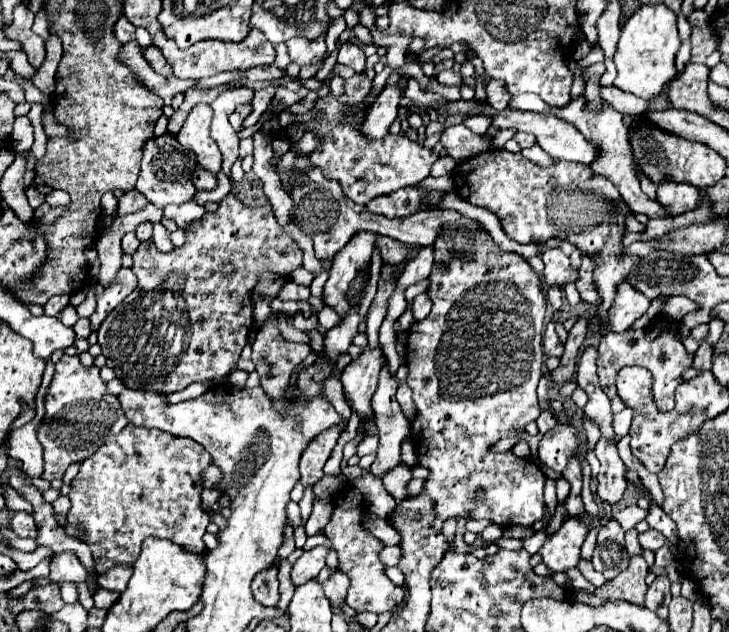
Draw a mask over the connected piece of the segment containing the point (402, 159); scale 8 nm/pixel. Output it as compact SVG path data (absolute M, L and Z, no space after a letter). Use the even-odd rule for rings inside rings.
M364 73L354 75L344 81L342 97L328 95L328 97L318 99L314 103L314 107L304 115L284 111L284 115L278 117L280 129L286 131L290 127L304 127L306 123L310 123L314 119L316 113L322 113L322 117L316 123L306 125L306 129L304 129L320 139L320 145L310 153L310 163L314 167L322 169L322 173L328 179L338 181L342 187L342 193L348 199L352 199L354 203L362 203L362 205L366 205L368 201L372 201L378 195L386 195L386 193L392 193L396 189L408 187L408 185L418 185L420 181L424 181L430 175L432 163L440 157L432 149L426 149L422 143L410 141L404 135L388 133L388 137L382 137L382 139L366 139L366 135L360 133L360 127L362 127L362 121L366 115L364 103L368 101L370 91L372 91L372 81ZM350 109L356 113L356 117L352 123L344 125L342 117Z

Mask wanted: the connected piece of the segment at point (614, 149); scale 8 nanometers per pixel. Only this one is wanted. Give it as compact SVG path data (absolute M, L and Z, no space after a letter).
M523 93L514 96L514 109L523 111L542 111L544 113L552 113L566 121L572 121L582 133L586 133L586 137L592 143L598 143L602 147L602 155L598 155L598 159L592 163L592 171L600 173L602 177L610 177L610 181L616 185L616 189L622 193L626 205L632 209L632 213L646 213L650 219L654 217L672 217L670 213L666 213L666 209L662 209L662 205L656 203L656 199L646 197L646 193L640 189L638 177L632 171L632 153L630 153L630 143L626 141L628 137L628 127L624 123L624 115L618 113L610 103L604 103L602 113L590 113L586 109L586 99L580 95L578 99L574 99L572 103L568 103L566 107L557 108L550 107L544 103L537 95L533 93Z

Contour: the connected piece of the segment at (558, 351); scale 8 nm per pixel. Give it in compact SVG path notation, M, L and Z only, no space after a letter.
M548 323L546 331L544 331L542 349L544 349L544 355L546 357L562 357L562 353L564 353L564 345L558 339L558 333L556 333L554 323Z

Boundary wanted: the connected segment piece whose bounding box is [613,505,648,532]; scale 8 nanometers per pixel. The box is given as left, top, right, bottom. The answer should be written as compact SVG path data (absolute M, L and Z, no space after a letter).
M638 505L629 506L621 511L614 512L613 517L620 523L625 532L634 528L635 525L644 520L648 512L638 507Z

